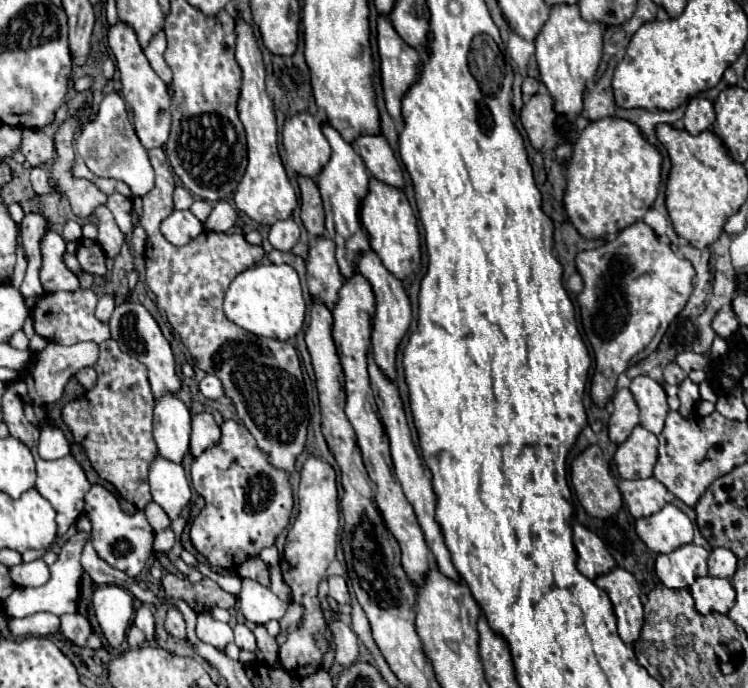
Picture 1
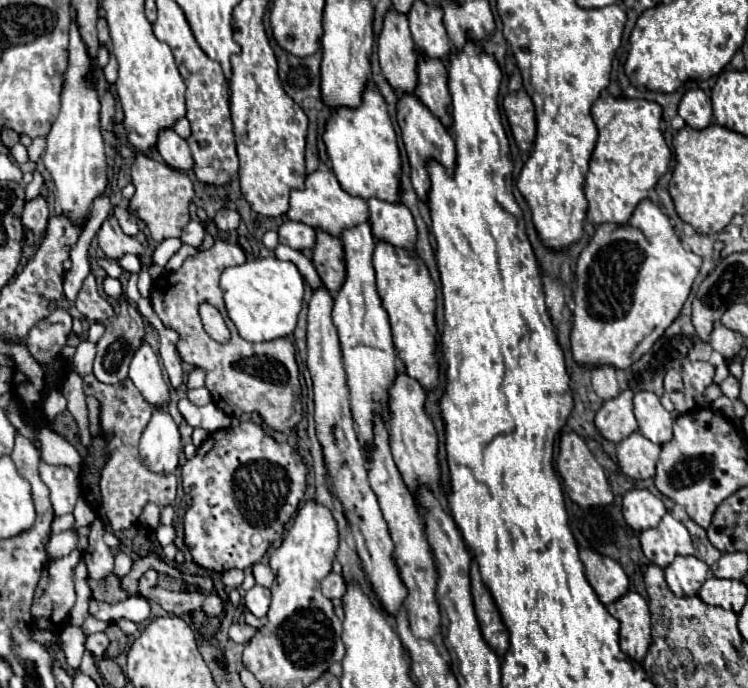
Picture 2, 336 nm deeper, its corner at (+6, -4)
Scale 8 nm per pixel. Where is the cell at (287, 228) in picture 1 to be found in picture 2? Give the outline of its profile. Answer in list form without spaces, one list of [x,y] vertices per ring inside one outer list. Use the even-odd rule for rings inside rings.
[[[284,221],[282,227],[278,229],[278,237],[282,245],[288,245],[292,249],[312,249],[316,243],[314,229],[304,223],[294,223],[294,221]]]

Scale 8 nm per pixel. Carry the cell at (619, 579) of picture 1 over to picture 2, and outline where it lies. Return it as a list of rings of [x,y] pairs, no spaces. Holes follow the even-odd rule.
[[[634,591],[606,607],[620,621],[620,649],[634,661],[642,661],[650,645],[648,603]]]

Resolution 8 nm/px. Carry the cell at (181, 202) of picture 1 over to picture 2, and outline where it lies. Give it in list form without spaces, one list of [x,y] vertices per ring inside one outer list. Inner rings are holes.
[[[192,219],[192,221],[184,227],[180,239],[182,239],[182,243],[188,243],[188,245],[198,247],[198,245],[202,243],[202,235],[204,235],[204,227],[202,227],[202,223],[196,221],[196,219]]]

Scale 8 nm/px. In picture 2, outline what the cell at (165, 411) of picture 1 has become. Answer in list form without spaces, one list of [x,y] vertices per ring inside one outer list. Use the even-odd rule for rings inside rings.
[[[142,343],[142,347],[134,353],[130,363],[130,379],[152,407],[164,409],[170,405],[170,387],[164,381],[158,357],[148,343]]]

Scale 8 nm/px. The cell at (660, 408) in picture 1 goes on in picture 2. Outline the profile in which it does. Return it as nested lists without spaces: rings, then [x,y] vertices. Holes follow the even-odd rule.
[[[638,391],[634,395],[634,415],[638,421],[638,433],[652,443],[666,443],[672,439],[672,417],[662,407],[658,395],[650,391]]]

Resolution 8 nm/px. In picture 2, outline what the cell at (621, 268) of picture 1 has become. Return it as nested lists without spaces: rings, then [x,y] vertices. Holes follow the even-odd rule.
[[[644,199],[632,219],[626,225],[604,223],[598,225],[596,235],[582,249],[576,275],[574,275],[574,311],[572,311],[572,355],[580,367],[594,369],[600,365],[610,365],[614,369],[626,369],[638,361],[652,343],[666,331],[666,327],[678,317],[684,301],[690,295],[692,283],[698,277],[702,259],[692,251],[686,251],[680,239],[674,235],[674,229],[666,213]]]

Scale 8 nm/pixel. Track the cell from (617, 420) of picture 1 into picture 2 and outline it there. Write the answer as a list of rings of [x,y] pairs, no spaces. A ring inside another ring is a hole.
[[[626,389],[618,397],[604,401],[600,411],[596,413],[596,429],[598,433],[612,441],[620,443],[624,437],[636,431],[636,419],[632,413],[632,391]]]

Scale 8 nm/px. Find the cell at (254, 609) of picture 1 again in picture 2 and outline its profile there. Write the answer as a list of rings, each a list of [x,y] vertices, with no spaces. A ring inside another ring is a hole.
[[[254,585],[250,591],[246,591],[244,601],[246,601],[246,609],[252,615],[264,617],[268,613],[268,605],[270,605],[270,589],[266,589],[262,585]]]

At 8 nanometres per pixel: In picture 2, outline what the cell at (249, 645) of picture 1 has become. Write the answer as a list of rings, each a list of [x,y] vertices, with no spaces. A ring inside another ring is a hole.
[[[234,623],[232,627],[230,627],[230,631],[228,631],[228,635],[230,635],[230,639],[234,641],[234,643],[242,643],[242,645],[246,645],[250,639],[252,639],[252,635],[256,633],[256,629],[254,627],[250,627],[250,625],[240,625],[240,623]]]

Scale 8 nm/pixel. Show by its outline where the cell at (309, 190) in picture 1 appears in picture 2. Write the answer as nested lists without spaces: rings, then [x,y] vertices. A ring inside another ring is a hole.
[[[316,229],[316,245],[312,249],[312,263],[322,279],[322,283],[334,295],[342,285],[342,243],[338,243],[336,235],[330,235],[322,229]]]

